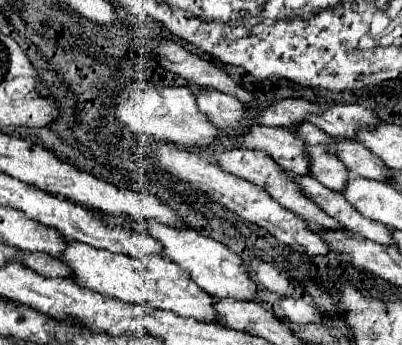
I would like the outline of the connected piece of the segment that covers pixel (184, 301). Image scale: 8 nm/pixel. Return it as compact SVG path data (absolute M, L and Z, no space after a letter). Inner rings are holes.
M68 241L68 249L64 251L64 257L60 257L60 261L74 271L76 283L86 285L86 289L98 291L102 295L108 295L126 303L140 303L140 305L150 305L154 309L172 311L180 317L192 317L202 323L220 321L214 309L216 299L204 293L204 289L200 289L190 279L190 275L182 271L176 263L164 261L160 255L132 259L128 255L116 255L104 249L92 249L90 245L84 245L78 241Z

